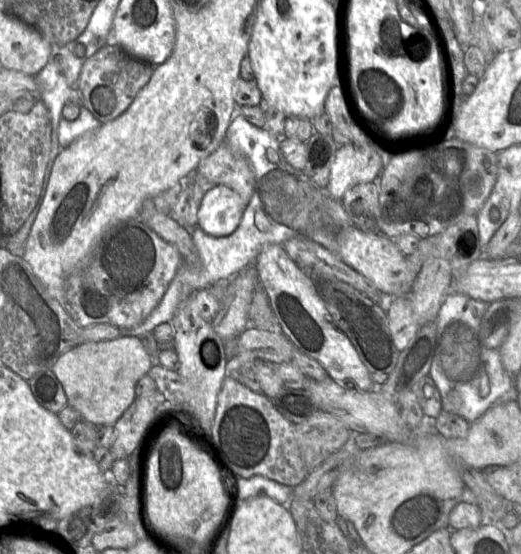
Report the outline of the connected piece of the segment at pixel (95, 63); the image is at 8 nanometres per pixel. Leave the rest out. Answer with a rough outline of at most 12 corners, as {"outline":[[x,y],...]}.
{"outline":[[117,45],[86,59],[76,87],[93,116],[126,111],[155,66]]}

